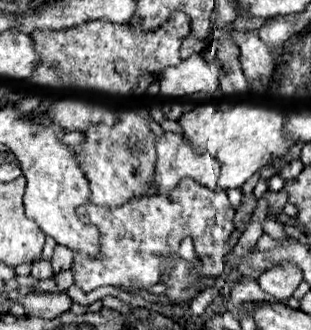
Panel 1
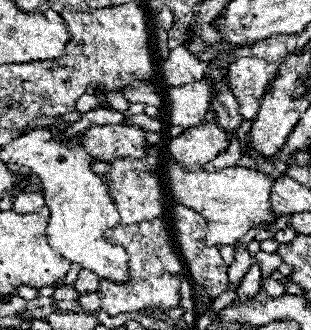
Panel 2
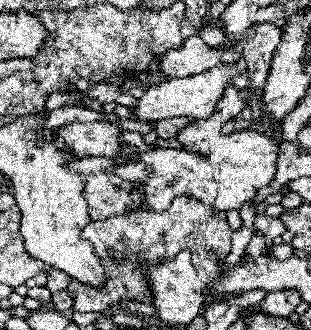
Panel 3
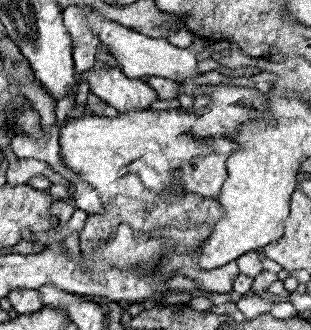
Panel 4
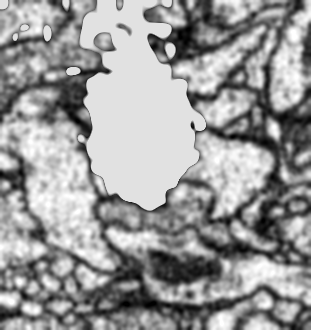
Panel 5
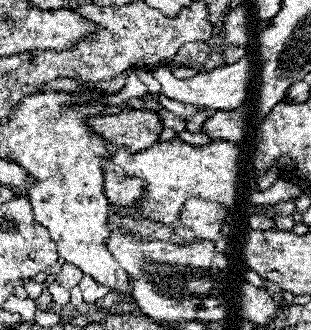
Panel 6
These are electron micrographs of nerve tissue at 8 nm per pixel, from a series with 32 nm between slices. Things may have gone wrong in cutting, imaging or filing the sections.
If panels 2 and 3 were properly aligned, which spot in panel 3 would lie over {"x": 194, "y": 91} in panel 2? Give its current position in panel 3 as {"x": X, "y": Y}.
{"x": 204, "y": 82}

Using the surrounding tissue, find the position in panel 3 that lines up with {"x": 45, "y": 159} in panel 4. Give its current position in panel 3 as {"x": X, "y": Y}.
{"x": 289, "y": 178}

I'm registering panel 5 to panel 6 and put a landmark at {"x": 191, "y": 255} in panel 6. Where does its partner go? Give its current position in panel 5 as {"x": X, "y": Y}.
{"x": 181, "y": 241}

